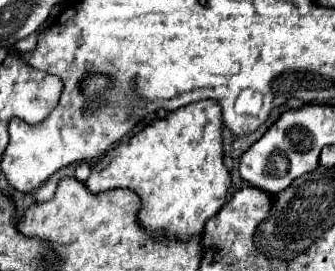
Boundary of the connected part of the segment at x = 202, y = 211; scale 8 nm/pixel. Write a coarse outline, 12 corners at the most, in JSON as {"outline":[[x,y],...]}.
{"outline":[[217,101],[153,121],[101,157],[139,221],[181,241],[227,199]]}

